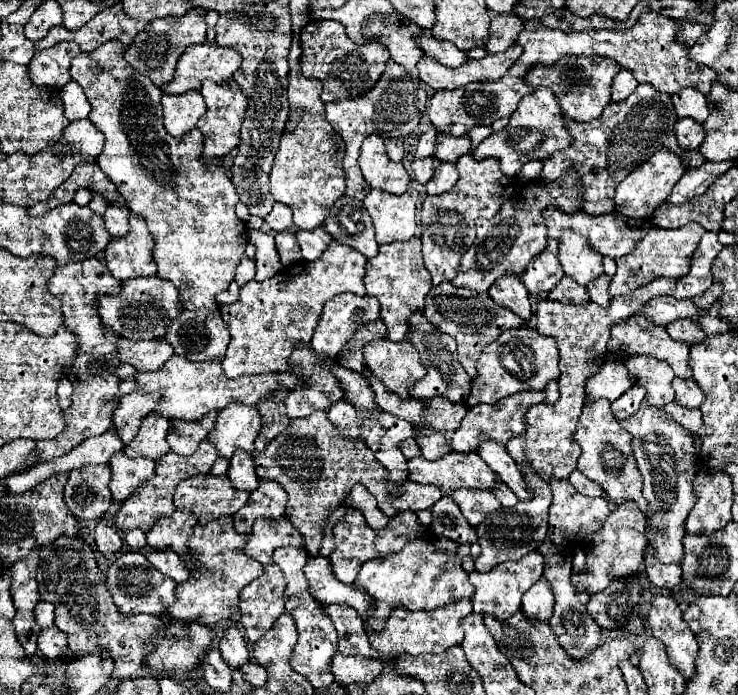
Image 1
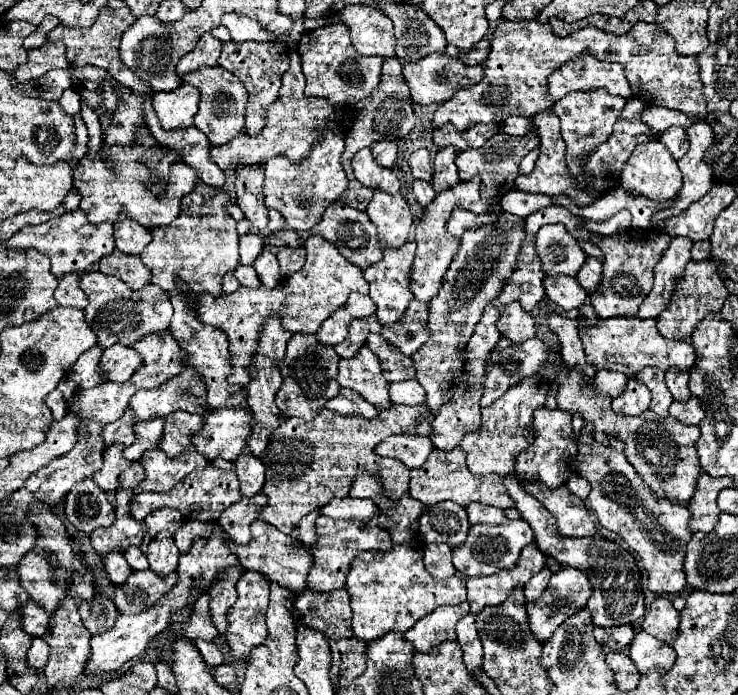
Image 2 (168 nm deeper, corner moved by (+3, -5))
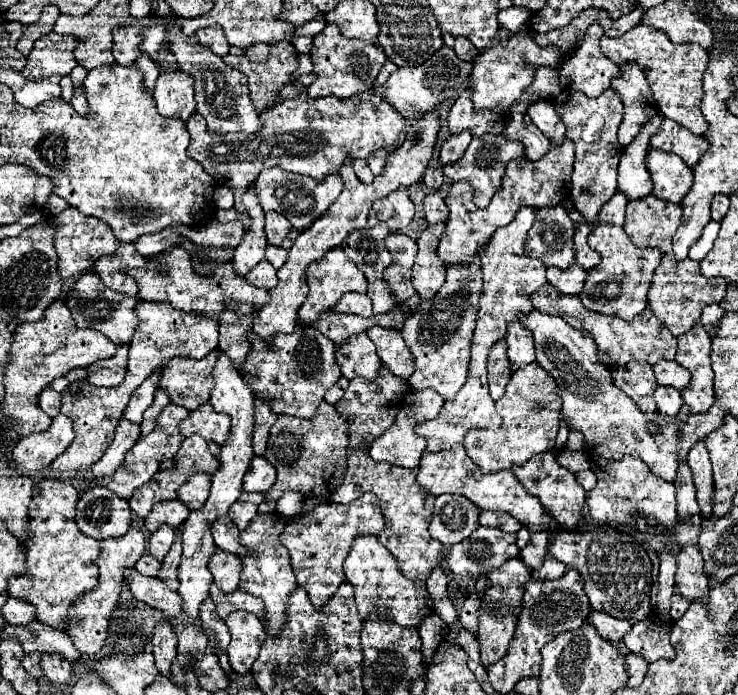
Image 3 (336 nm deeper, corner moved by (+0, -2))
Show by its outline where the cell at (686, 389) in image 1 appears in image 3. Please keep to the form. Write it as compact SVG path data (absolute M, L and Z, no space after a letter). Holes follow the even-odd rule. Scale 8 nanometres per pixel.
M659 361L659 363L655 363L653 371L655 371L655 377L657 377L659 385L675 387L677 391L687 387L687 383L691 381L689 371L683 369L681 365L677 365L675 361Z

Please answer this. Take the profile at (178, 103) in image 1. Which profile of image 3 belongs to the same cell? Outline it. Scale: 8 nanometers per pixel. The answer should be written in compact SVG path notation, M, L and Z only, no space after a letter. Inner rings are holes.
M161 71L155 83L153 99L163 117L177 117L187 121L195 113L193 79L183 71Z

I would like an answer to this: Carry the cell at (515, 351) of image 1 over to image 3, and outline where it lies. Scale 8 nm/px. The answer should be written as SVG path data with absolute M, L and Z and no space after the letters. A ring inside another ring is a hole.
M499 339L495 347L491 347L491 353L487 357L487 373L489 373L489 387L491 397L497 401L505 393L505 385L511 377L509 359L507 359L507 343L505 339Z

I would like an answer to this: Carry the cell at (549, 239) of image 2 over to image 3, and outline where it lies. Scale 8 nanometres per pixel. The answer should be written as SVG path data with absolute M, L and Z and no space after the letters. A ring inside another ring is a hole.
M563 205L557 207L541 207L537 209L537 217L533 227L527 231L527 255L533 259L543 261L547 267L559 267L567 269L575 261L575 251L573 251L573 221L569 219L567 211Z

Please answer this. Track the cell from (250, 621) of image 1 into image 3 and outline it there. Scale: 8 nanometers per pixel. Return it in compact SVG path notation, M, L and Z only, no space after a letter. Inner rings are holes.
M231 613L225 623L231 633L231 643L227 647L229 663L235 673L245 675L259 657L261 643L265 641L265 629L253 613Z

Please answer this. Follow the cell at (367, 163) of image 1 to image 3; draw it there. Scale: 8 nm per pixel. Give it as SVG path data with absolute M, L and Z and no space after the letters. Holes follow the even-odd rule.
M355 159L353 161L353 171L355 171L355 175L357 175L357 179L361 183L371 183L373 181L373 173L371 173L369 165L363 159Z

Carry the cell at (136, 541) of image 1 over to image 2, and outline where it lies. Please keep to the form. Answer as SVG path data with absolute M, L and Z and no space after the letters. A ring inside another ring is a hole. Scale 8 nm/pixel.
M130 546L130 548L124 552L124 556L126 556L128 564L130 564L134 570L148 570L148 560L146 560L146 556L142 554L140 548Z

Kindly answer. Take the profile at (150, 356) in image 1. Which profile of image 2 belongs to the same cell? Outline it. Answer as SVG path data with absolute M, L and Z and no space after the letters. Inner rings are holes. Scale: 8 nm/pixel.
M110 346L104 350L102 368L106 370L112 382L126 382L142 366L142 358L134 348L128 346Z

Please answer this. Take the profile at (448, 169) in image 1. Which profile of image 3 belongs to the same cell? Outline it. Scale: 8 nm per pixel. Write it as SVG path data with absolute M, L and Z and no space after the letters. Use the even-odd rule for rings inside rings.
M463 131L463 133L459 133L459 135L451 135L451 137L443 143L443 147L441 147L439 161L441 161L443 165L455 163L455 161L465 153L467 145L471 143L471 139L473 139L473 137L471 137L469 131Z

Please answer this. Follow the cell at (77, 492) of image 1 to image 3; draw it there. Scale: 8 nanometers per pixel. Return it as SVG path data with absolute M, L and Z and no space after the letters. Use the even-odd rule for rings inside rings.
M93 487L81 493L75 523L85 535L103 541L123 537L133 523L133 513L129 501L119 499L107 487Z

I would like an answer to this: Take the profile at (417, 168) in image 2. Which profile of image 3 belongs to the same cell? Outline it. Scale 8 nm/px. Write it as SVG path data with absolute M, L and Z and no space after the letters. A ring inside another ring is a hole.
M429 167L429 169L425 171L423 185L429 187L431 191L437 191L437 189L441 187L441 183L443 183L443 173L441 173L439 169L435 169L435 167Z

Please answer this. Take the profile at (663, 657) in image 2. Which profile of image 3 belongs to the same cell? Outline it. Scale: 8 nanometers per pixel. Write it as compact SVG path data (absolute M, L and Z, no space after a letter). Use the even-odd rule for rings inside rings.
M653 619L645 621L635 621L631 631L623 637L623 643L631 653L643 655L647 661L657 661L657 659L673 659L675 651L669 643L669 629Z

